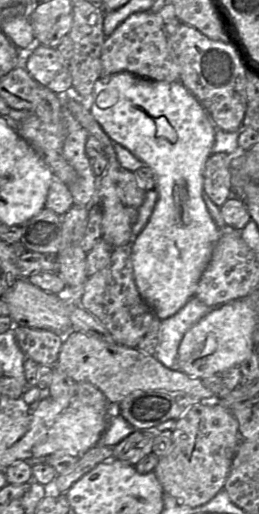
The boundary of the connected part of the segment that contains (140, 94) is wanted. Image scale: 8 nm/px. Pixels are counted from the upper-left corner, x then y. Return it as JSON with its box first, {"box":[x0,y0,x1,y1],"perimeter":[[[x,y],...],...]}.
{"box":[90,71,220,321],"perimeter":[[[125,71],[101,77],[96,81],[93,90],[93,97],[91,99],[90,112],[113,143],[120,144],[129,150],[136,158],[142,161],[145,166],[150,167],[156,175],[155,189],[158,192],[158,200],[148,224],[138,236],[133,238],[131,259],[137,289],[154,315],[162,321],[175,315],[192,297],[195,297],[194,295],[197,284],[211,259],[214,246],[220,236],[220,228],[216,225],[209,214],[202,197],[204,192],[203,169],[207,159],[212,154],[212,147],[215,142],[215,133],[217,128],[201,103],[180,81],[154,81],[141,78]]]}

